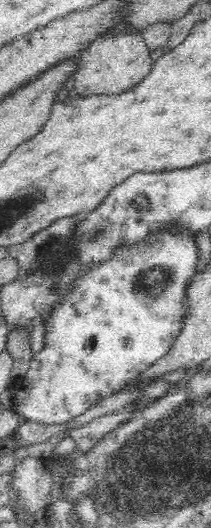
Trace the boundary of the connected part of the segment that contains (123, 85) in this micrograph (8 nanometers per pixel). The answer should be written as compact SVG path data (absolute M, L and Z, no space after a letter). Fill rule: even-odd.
M135 29L110 32L95 40L78 54L74 90L79 94L121 94L141 82L152 66L150 48Z

